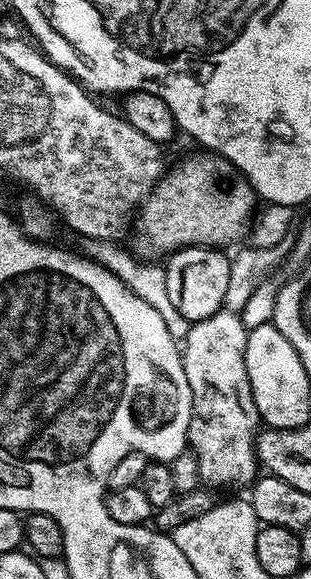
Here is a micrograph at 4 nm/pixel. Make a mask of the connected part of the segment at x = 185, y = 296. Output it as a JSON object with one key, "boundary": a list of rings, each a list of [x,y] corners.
{"boundary":[[[183,247],[167,256],[163,264],[166,290],[171,304],[188,323],[200,323],[222,310],[231,269],[229,256],[224,254],[223,250],[214,247]]]}

